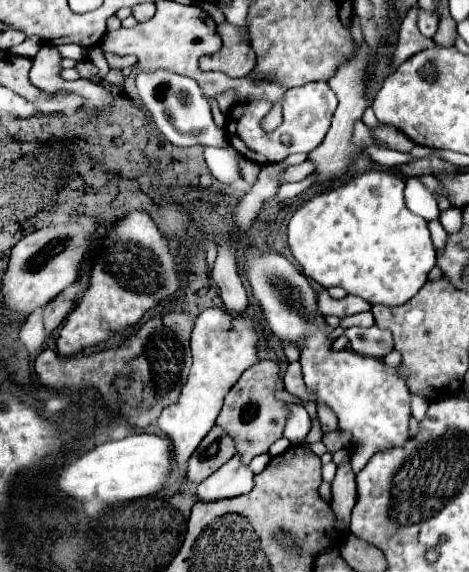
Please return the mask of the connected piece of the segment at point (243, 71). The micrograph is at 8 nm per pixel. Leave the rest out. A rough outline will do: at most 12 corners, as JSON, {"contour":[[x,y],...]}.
{"contour":[[216,27],[222,49],[200,59],[202,71],[246,77],[256,65],[242,29]]}

